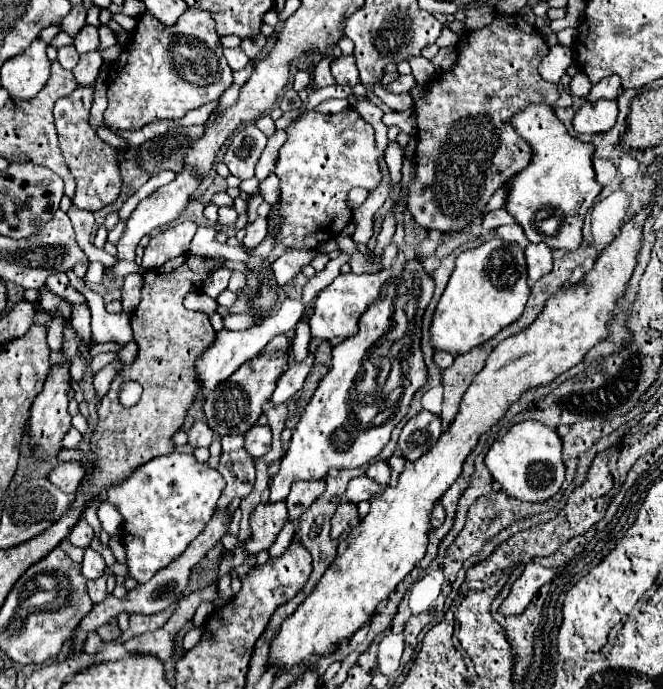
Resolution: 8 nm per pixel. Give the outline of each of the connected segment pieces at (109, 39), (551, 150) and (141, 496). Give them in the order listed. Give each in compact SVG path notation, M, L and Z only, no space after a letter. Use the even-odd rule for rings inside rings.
M101 25L98 30L100 39L99 52L117 43L116 35L107 25Z
M529 103L529 107L513 115L511 123L513 129L533 147L533 159L523 171L509 179L505 209L525 229L529 241L543 241L549 249L575 251L581 245L583 217L601 193L591 161L593 145L571 137L551 105ZM543 223L549 223L549 227L545 229Z
M187 453L155 457L135 469L121 485L109 487L107 499L123 517L121 539L127 553L125 565L129 577L137 583L147 583L159 569L179 557L205 529L223 489L225 479L221 479L221 473Z

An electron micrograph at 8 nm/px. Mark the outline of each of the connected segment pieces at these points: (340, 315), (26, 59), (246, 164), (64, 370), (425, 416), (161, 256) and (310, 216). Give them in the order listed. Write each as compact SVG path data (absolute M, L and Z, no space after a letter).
M397 225L397 231L393 235L393 243L399 247L397 259L393 263L391 269L381 271L381 273L373 273L373 275L355 275L355 273L347 273L347 275L339 275L331 285L327 285L325 289L319 291L315 307L313 307L313 315L311 315L311 335L319 337L319 339L331 339L331 337L351 337L355 335L357 329L357 321L363 315L363 311L379 297L381 287L385 283L389 283L389 279L393 281L397 275L401 275L401 267L405 265L405 255L401 251L401 247L405 245L403 241L403 227Z
M37 37L29 51L23 51L21 55L3 63L1 83L11 97L31 99L45 87L51 65L45 49L47 45Z
M249 123L233 135L225 151L223 163L229 167L231 175L239 179L251 179L255 175L255 163L261 157L265 145L265 133L261 133L255 123Z
M57 363L51 367L43 391L35 397L33 405L31 405L31 447L35 451L35 459L49 459L53 455L59 453L61 449L61 441L65 437L65 433L71 427L71 415L67 411L69 405L69 393L71 391L71 375L69 375L69 367L63 363Z
M421 411L415 417L411 417L401 429L397 453L401 453L407 461L415 461L439 441L439 435L441 435L439 417L429 411Z
M181 221L175 227L169 227L167 231L153 235L149 245L145 247L141 267L155 269L169 259L179 257L181 253L187 253L195 231L197 231L197 225L193 221Z
M347 107L335 115L305 111L305 115L285 131L289 137L279 149L275 165L275 175L281 179L281 221L279 227L275 227L277 243L265 261L267 267L273 265L287 247L317 249L319 243L337 237L353 217L347 205L347 193L353 187L375 189L383 177L377 163L383 153L375 147L375 131L355 107Z

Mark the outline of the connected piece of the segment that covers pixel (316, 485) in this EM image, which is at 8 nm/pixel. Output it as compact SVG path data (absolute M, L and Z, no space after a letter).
M295 481L291 485L291 493L285 499L289 521L297 523L303 511L295 511L295 509L307 509L323 491L325 491L325 481Z

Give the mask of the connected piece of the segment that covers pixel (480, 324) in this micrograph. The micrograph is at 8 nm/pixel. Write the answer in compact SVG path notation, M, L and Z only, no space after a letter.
M491 239L481 247L461 253L431 319L431 347L435 351L451 351L453 355L467 353L519 319L527 297L525 255L519 245Z

